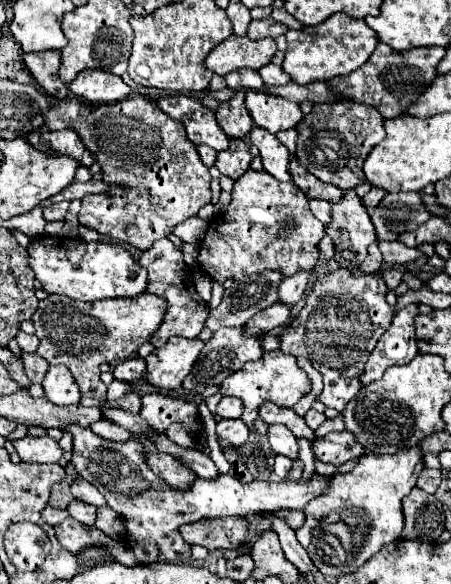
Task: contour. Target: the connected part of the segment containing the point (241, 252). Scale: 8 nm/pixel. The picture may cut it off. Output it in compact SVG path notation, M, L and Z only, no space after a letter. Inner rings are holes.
M247 170L235 180L233 200L227 212L209 224L197 250L199 268L223 284L225 280L243 280L249 274L277 270L283 278L301 270L313 270L319 262L319 240L325 236L325 226L313 216L309 200L293 182L279 182L265 170Z

